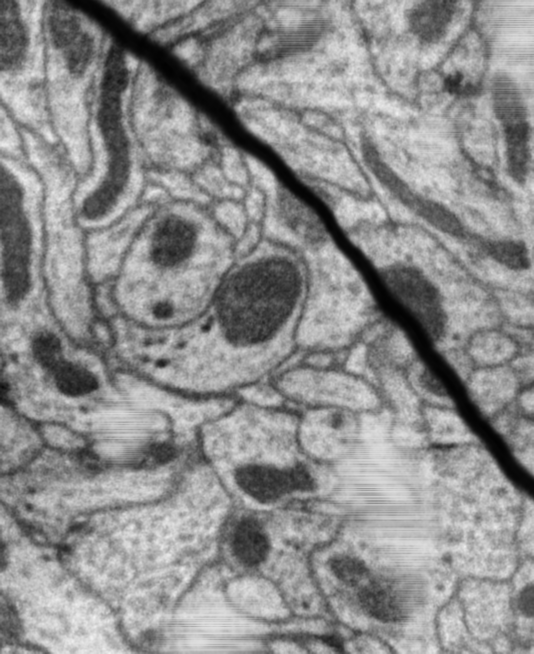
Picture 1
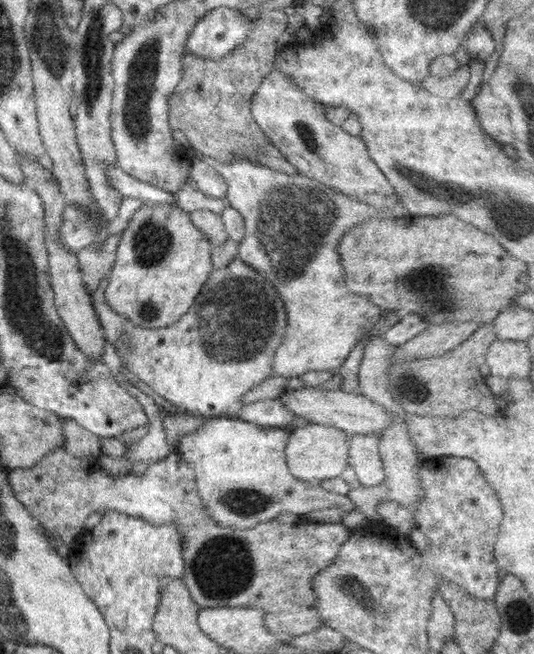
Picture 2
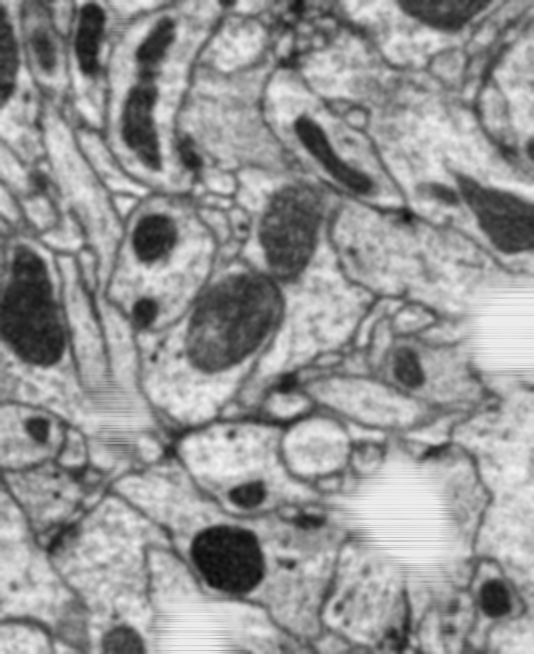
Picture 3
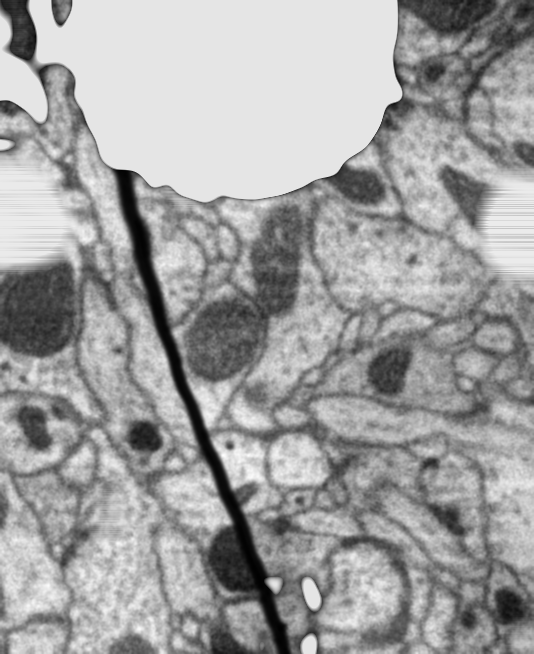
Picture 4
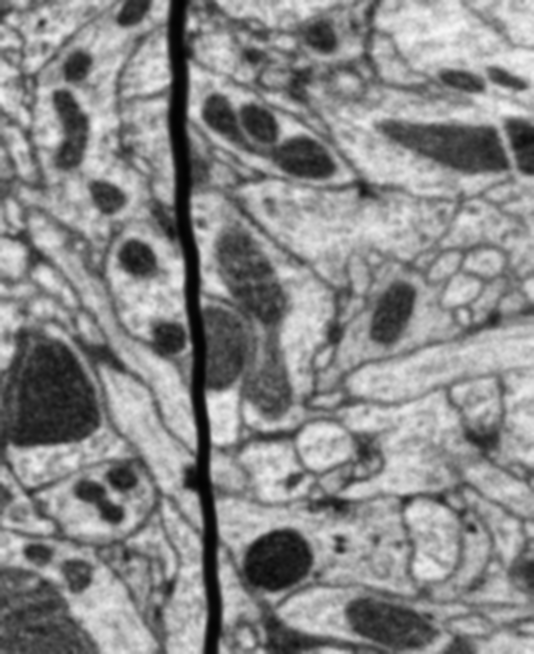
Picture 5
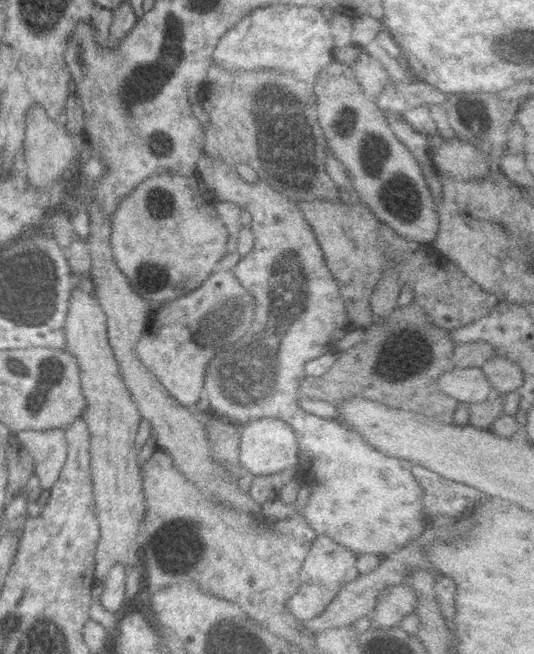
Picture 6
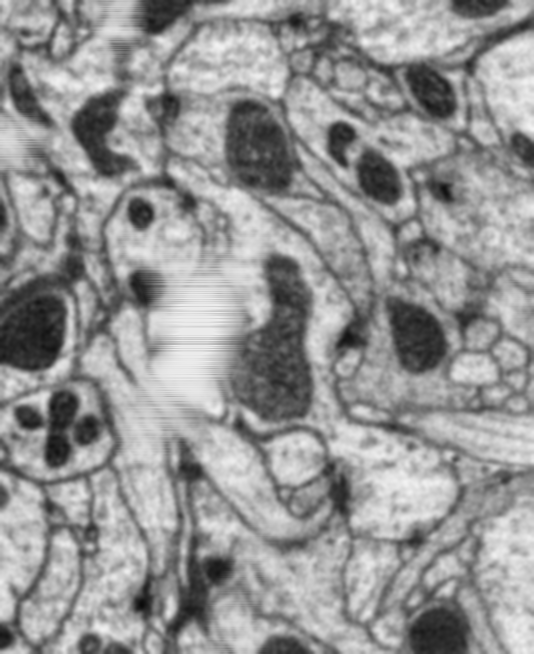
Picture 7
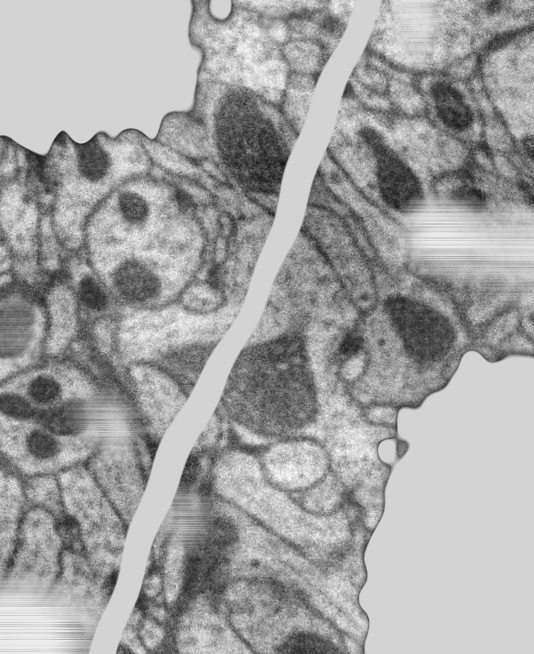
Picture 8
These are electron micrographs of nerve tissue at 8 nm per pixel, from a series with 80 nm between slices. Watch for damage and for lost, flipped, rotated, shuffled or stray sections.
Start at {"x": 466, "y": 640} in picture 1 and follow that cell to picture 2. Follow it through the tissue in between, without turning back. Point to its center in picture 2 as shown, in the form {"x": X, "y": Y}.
{"x": 440, "y": 628}

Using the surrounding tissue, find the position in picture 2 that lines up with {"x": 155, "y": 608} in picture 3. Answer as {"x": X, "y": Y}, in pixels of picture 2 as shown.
{"x": 153, "y": 626}

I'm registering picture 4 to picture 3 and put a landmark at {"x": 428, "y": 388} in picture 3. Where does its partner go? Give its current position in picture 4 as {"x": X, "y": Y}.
{"x": 414, "y": 402}

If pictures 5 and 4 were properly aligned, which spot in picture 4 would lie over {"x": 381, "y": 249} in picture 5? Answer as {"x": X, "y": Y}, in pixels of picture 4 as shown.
{"x": 399, "y": 292}

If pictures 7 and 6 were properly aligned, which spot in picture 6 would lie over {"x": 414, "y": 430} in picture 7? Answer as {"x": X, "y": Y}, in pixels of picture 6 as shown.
{"x": 382, "y": 433}

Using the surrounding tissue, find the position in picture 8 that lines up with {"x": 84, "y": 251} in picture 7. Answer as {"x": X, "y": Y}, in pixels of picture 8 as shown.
{"x": 62, "y": 246}

